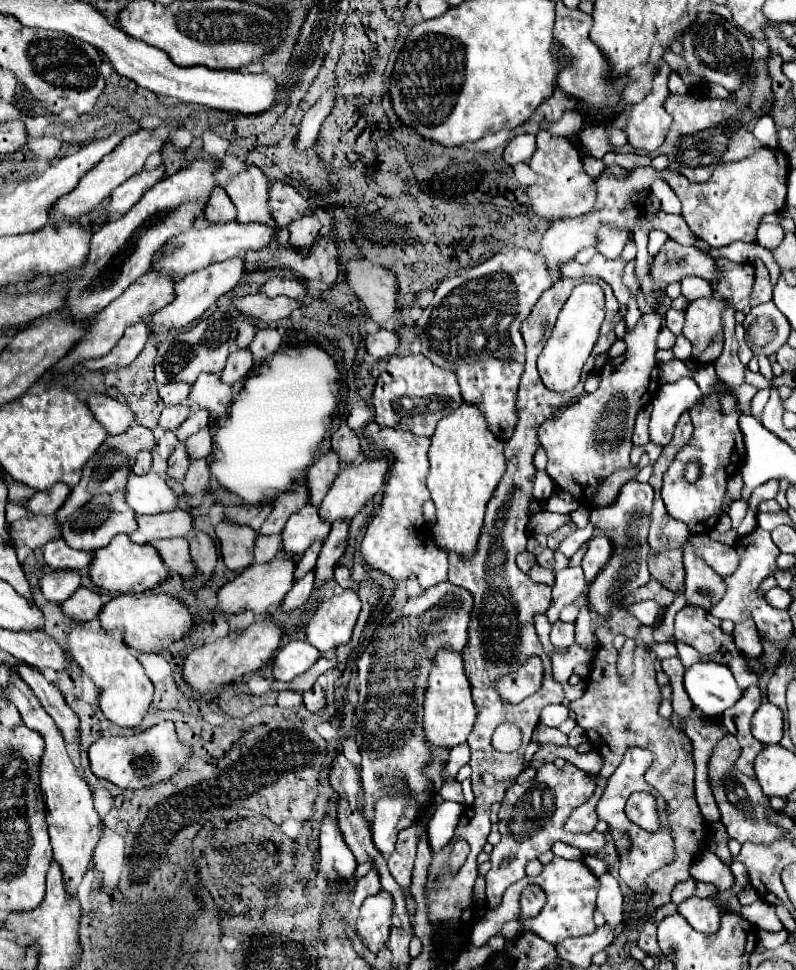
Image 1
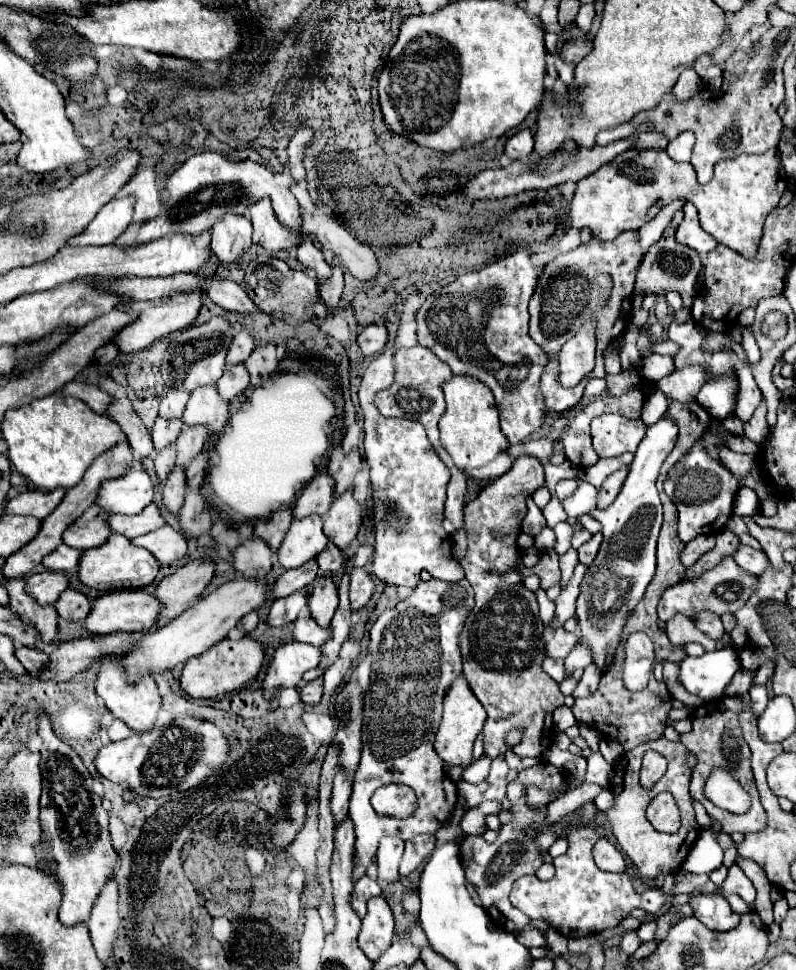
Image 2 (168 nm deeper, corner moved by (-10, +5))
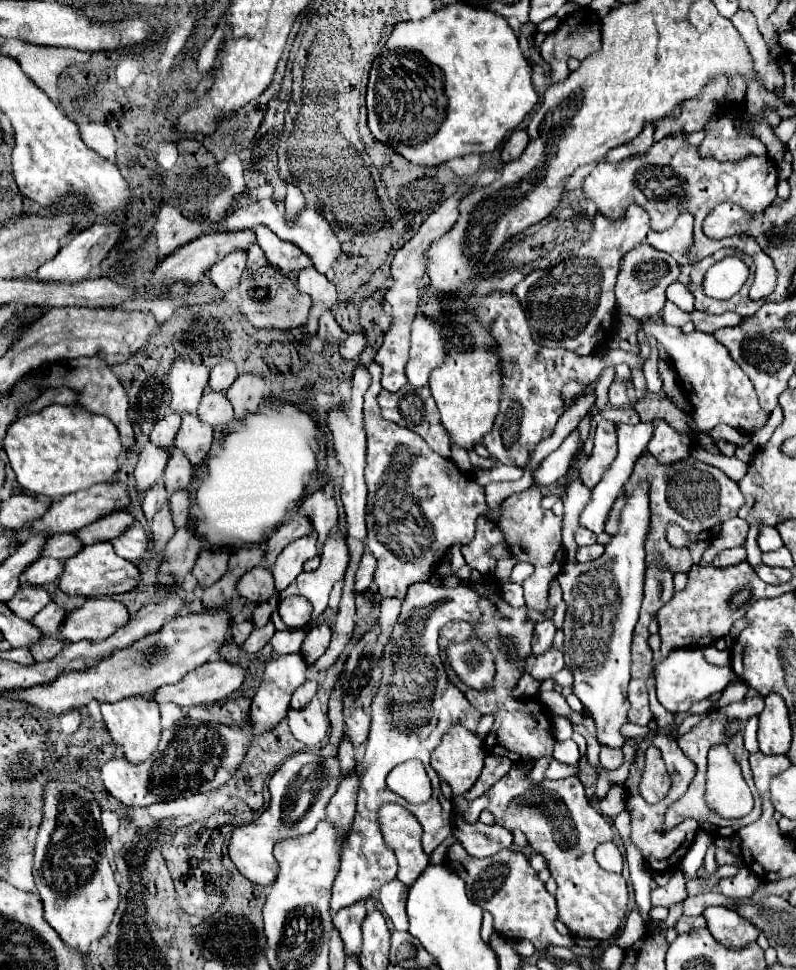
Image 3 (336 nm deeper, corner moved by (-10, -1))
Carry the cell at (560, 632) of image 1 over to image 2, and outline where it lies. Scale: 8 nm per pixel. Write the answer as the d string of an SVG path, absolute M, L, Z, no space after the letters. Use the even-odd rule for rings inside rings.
M557 628L553 636L547 638L547 654L553 658L567 658L573 646L577 644L577 636L567 632L565 628Z

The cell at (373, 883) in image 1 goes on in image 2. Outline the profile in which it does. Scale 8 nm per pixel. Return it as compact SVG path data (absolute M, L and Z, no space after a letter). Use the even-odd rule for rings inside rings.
M363 876L361 880L357 880L353 896L351 896L351 904L355 908L355 912L363 918L367 912L367 900L373 896L381 896L381 888L377 884L377 880L371 880L369 876Z

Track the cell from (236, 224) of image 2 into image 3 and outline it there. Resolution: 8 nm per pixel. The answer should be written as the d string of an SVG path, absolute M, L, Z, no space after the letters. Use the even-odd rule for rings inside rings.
M233 252L225 256L221 262L217 262L211 268L211 282L221 290L229 292L235 284L239 284L243 272L245 272L245 252Z

